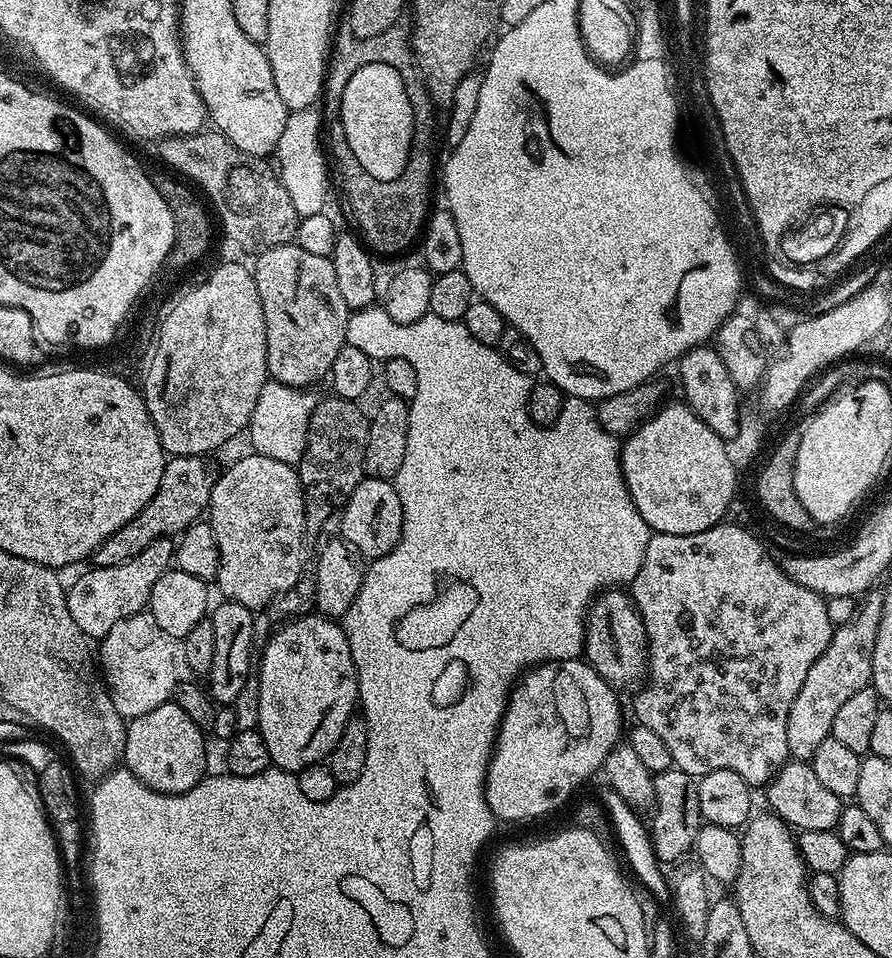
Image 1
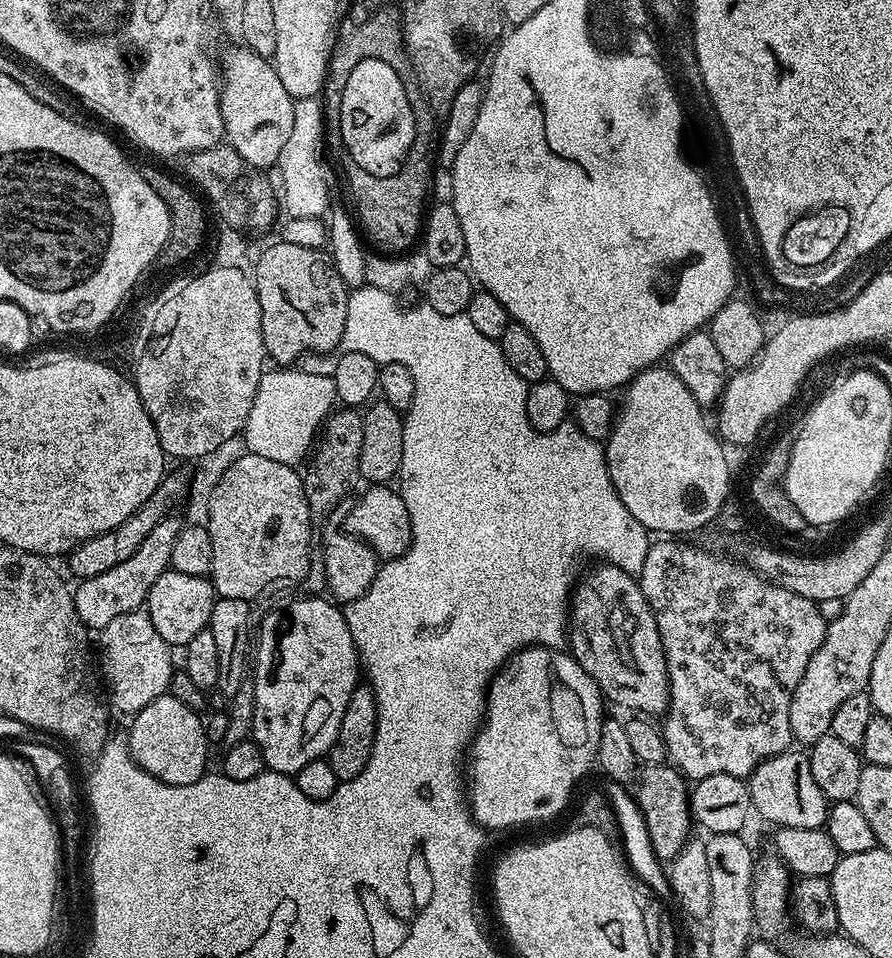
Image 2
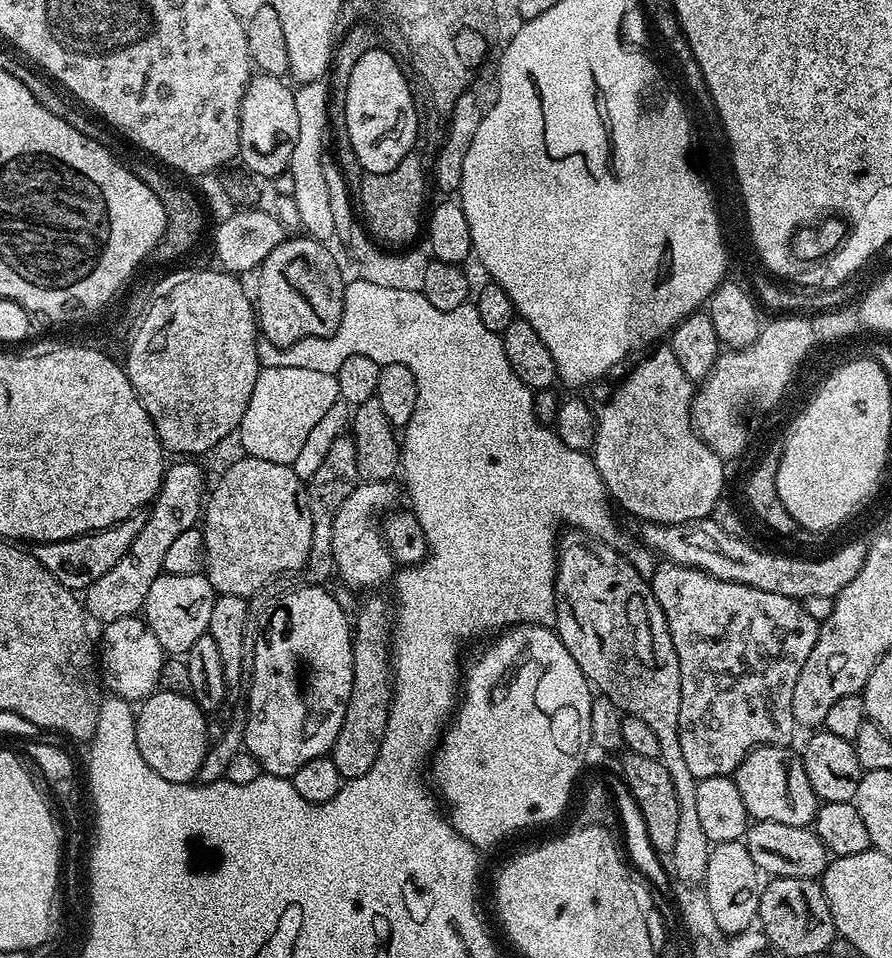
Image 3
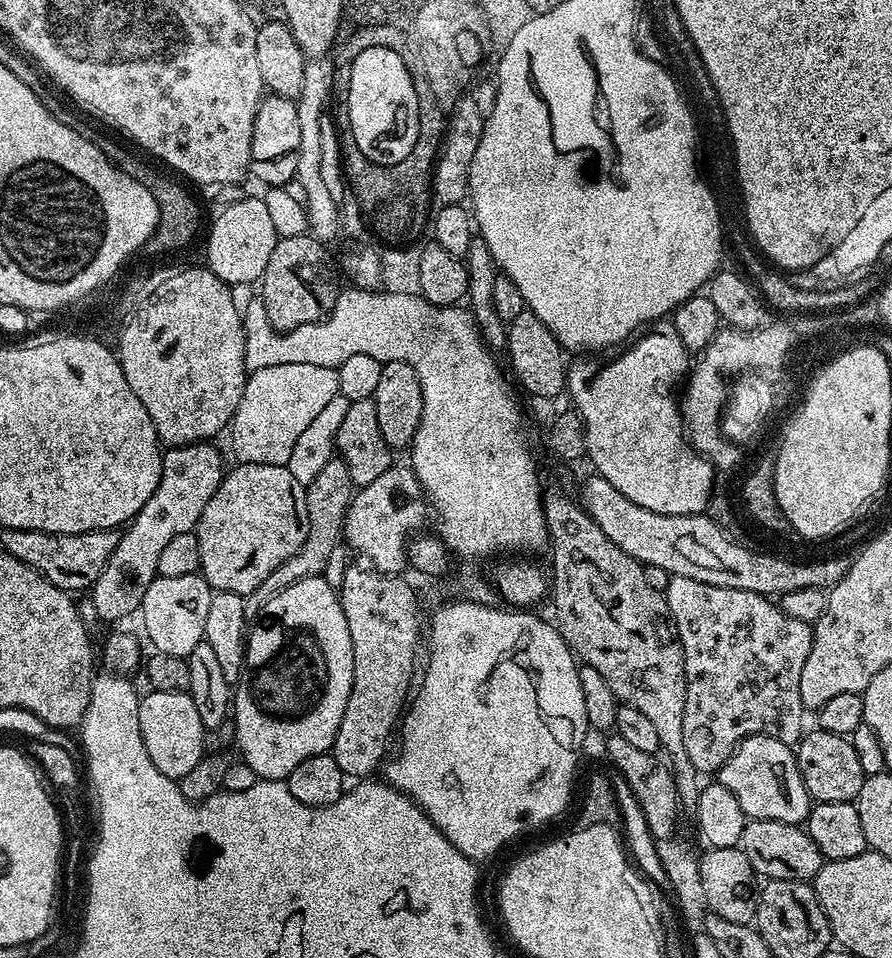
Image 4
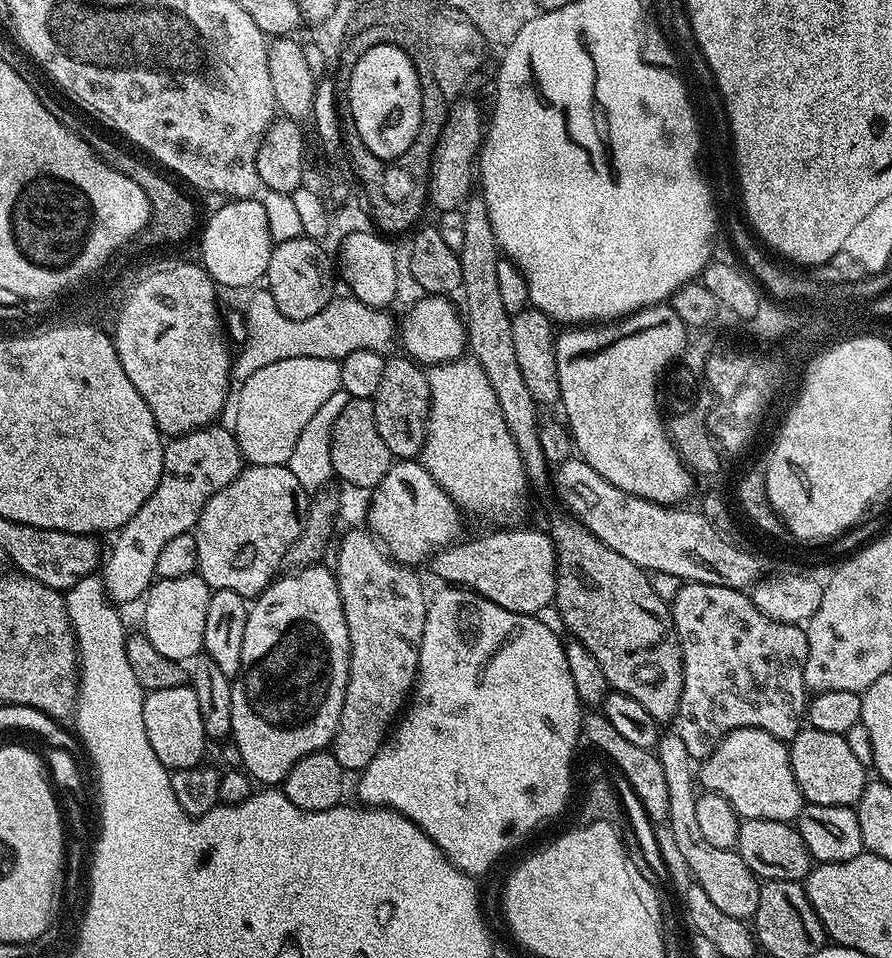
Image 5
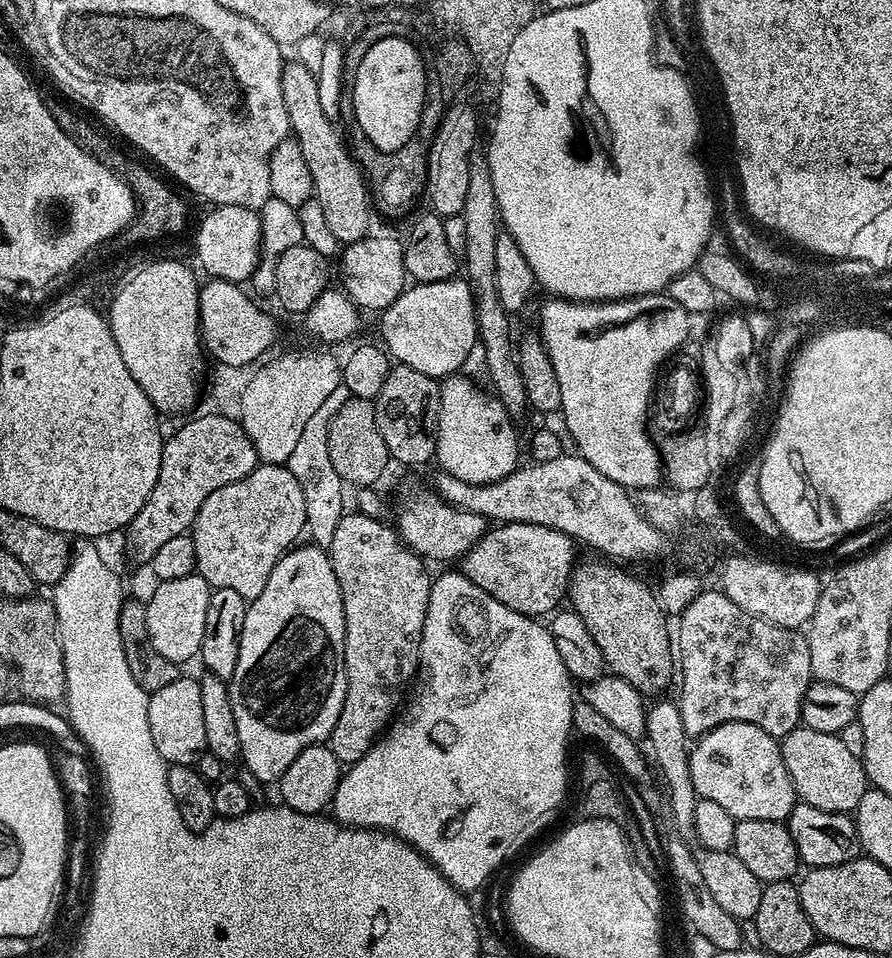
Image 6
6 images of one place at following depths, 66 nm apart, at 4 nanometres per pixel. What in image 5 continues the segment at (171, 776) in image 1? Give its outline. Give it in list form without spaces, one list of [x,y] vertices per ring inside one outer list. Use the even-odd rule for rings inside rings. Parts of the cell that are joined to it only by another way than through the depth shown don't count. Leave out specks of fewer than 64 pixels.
[[[187,683],[170,690],[148,692],[142,706],[142,722],[146,726],[146,738],[150,738],[150,747],[154,749],[154,754],[158,754],[158,762],[162,762],[164,768],[194,768],[204,760],[206,737],[202,730],[202,713],[198,711],[198,697]]]

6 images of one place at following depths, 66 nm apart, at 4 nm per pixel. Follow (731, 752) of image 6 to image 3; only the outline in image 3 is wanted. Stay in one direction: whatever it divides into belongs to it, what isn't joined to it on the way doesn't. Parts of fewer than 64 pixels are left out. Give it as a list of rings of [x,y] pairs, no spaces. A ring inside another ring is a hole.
[[[766,744],[749,752],[734,773],[738,794],[746,802],[746,810],[753,821],[786,822],[786,826],[809,827],[816,819],[818,801],[806,778],[806,766],[799,751],[779,744]]]

